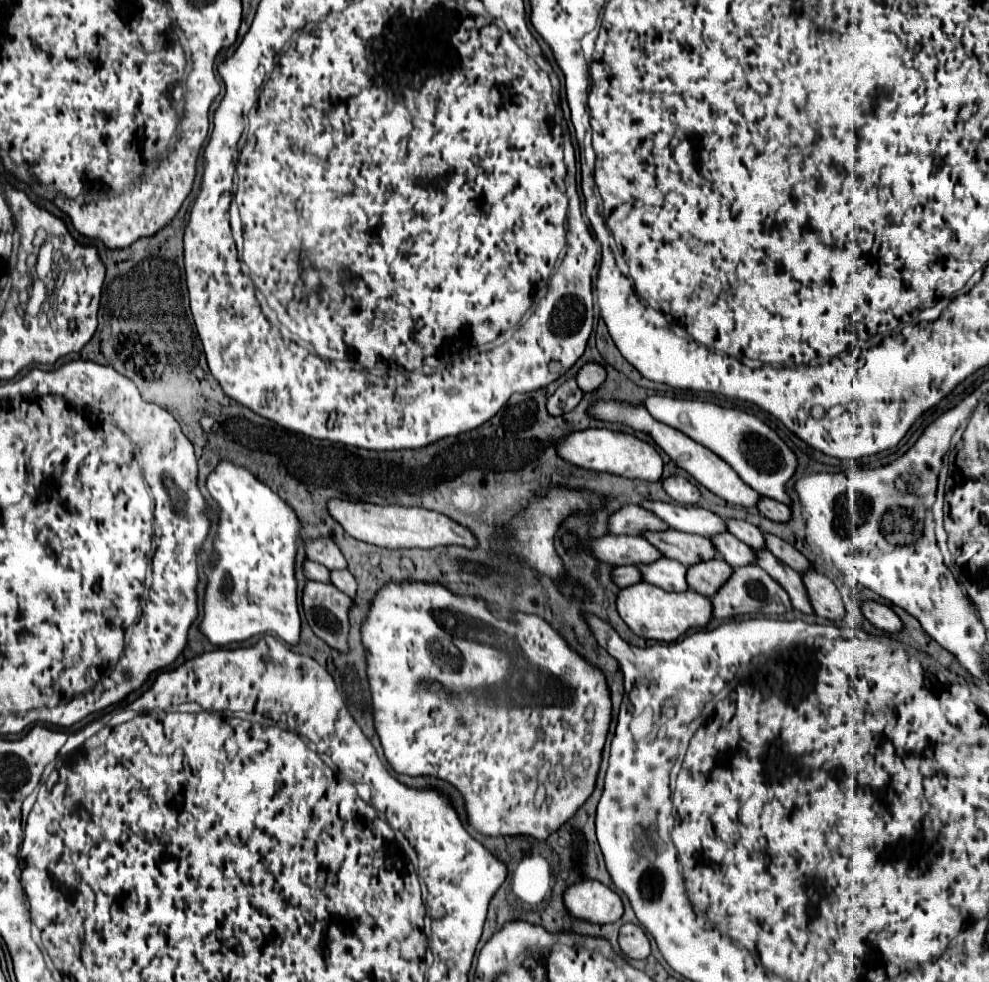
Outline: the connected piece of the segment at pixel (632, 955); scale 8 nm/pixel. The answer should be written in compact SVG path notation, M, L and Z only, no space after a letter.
M626 923L620 927L618 945L628 959L646 959L650 955L650 941L644 929L632 923Z

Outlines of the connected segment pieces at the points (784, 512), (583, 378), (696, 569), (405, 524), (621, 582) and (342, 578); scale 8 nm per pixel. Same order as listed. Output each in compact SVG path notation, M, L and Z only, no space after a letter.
M760 497L758 499L758 511L764 517L768 517L772 521L778 521L778 523L784 523L784 521L790 519L790 507L780 503L780 501L774 501L770 497Z
M586 363L578 375L576 375L576 383L584 393L590 393L594 389L598 389L602 385L602 381L606 379L606 371L602 365L598 363Z
M716 557L710 561L696 563L694 567L688 567L686 583L696 593L702 593L704 597L712 597L726 583L730 573L732 573L732 567L720 557Z
M330 499L328 501L328 513L344 527L348 535L352 535L358 541L376 545L376 547L386 547L386 549L410 549L410 547L420 547L420 549L432 549L438 545L462 545L466 549L476 549L478 539L470 529L462 527L460 523L452 521L450 517L428 511L428 509L418 509L418 507L402 507L402 505L372 505L372 503L362 503L362 501L348 501L348 499Z
M614 567L612 569L612 579L618 587L628 587L628 585L634 585L640 581L640 573L636 567Z
M330 571L330 583L350 597L356 595L356 581L348 571Z

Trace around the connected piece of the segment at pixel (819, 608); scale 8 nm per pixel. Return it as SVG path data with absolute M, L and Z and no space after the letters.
M810 569L802 573L802 583L808 591L810 605L816 615L826 617L830 621L838 621L846 613L846 605L836 589L836 585L820 571Z

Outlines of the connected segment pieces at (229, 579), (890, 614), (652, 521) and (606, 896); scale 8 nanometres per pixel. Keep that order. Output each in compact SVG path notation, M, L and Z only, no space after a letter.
M222 461L206 481L210 495L220 505L220 527L216 537L216 549L220 561L216 567L210 567L208 589L204 599L204 619L200 631L214 645L240 643L260 633L274 633L286 643L298 643L300 637L300 613L296 603L296 579L294 579L294 555L298 549L300 521L294 511L264 483L260 483L244 467Z
M860 599L860 609L862 609L864 617L876 629L882 629L886 633L896 633L896 631L902 629L900 619L896 617L896 613L888 605L882 605L882 603L876 603L876 601L870 601L870 599Z
M626 505L614 511L608 519L608 531L612 535L642 535L644 531L664 531L668 525L640 505Z
M584 879L570 885L564 891L564 907L570 911L570 915L574 915L574 919L596 925L614 923L624 913L622 899L612 889L594 879Z

